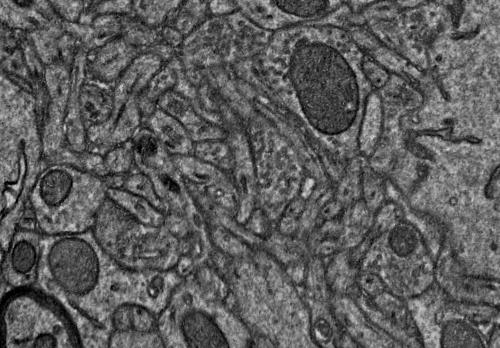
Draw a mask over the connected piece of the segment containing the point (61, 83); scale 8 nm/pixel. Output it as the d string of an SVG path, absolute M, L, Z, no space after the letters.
M60 60L45 66L44 86L51 99L61 112L65 114L70 95L71 66Z

